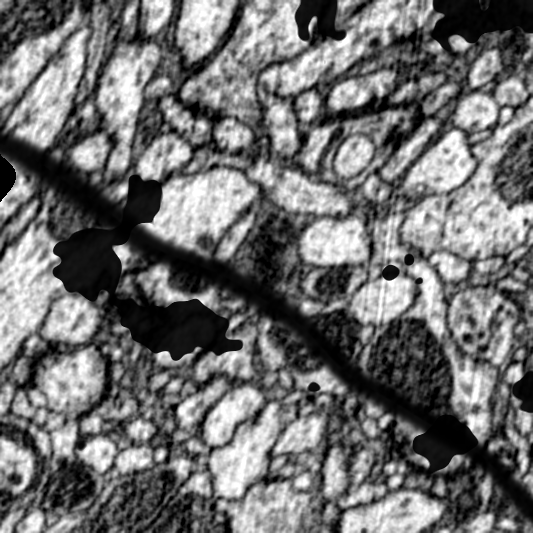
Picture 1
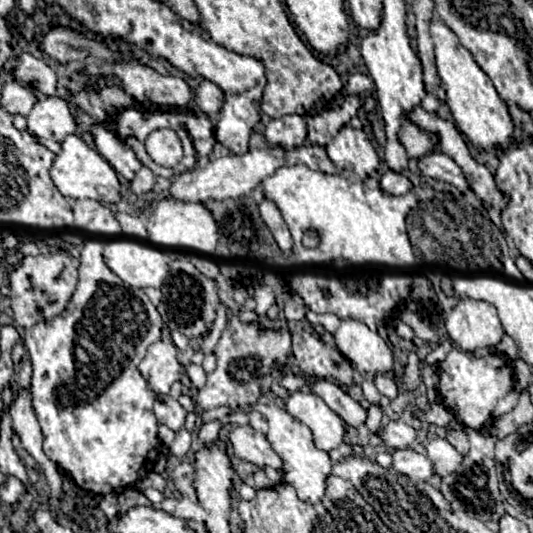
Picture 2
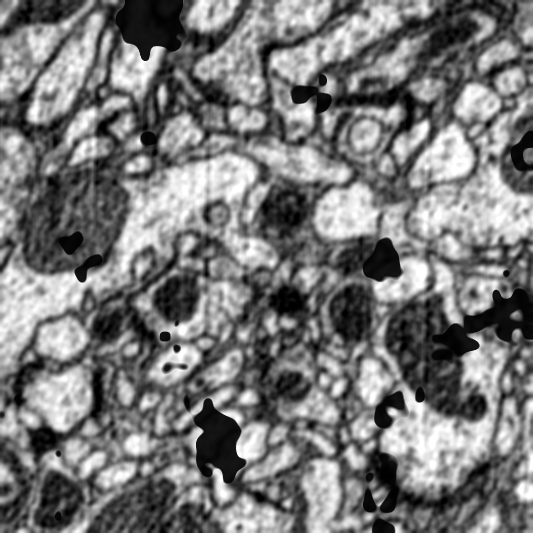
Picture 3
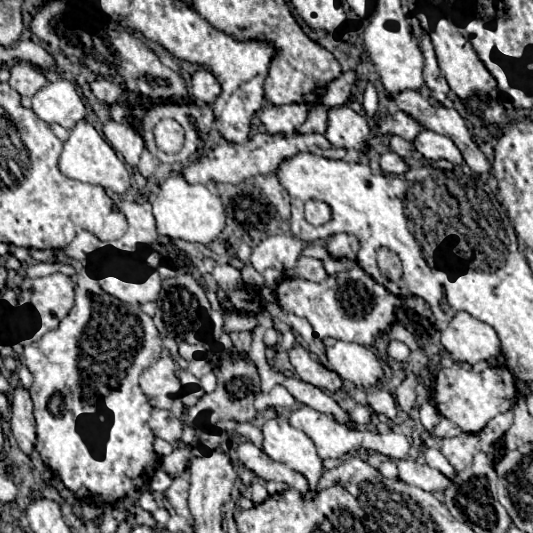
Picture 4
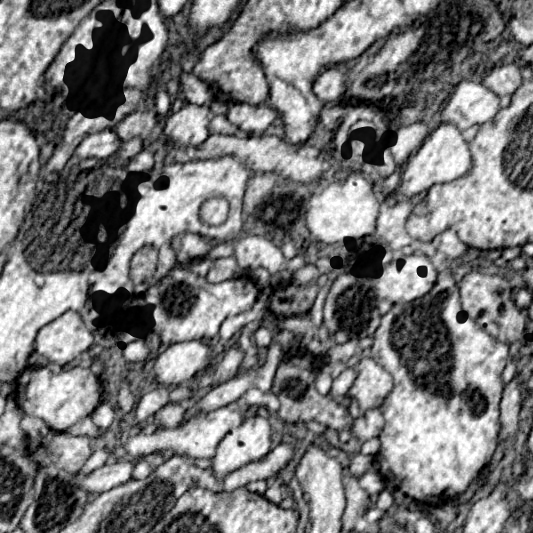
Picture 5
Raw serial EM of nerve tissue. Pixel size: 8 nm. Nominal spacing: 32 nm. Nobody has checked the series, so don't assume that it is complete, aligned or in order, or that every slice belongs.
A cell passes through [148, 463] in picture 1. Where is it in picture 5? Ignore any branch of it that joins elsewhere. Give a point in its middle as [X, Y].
[99, 481]

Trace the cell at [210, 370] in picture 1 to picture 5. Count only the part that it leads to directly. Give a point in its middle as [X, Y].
[232, 358]

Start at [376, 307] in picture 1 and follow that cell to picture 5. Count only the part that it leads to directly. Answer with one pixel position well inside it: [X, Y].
[412, 277]

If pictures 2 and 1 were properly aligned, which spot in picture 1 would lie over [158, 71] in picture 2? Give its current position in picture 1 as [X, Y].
[364, 74]

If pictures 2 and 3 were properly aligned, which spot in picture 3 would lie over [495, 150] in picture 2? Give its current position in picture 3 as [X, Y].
[35, 134]

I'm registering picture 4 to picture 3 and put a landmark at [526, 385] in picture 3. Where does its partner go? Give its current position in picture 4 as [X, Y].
[6, 385]

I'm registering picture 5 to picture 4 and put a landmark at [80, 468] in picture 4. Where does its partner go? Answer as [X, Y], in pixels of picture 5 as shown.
[452, 468]

